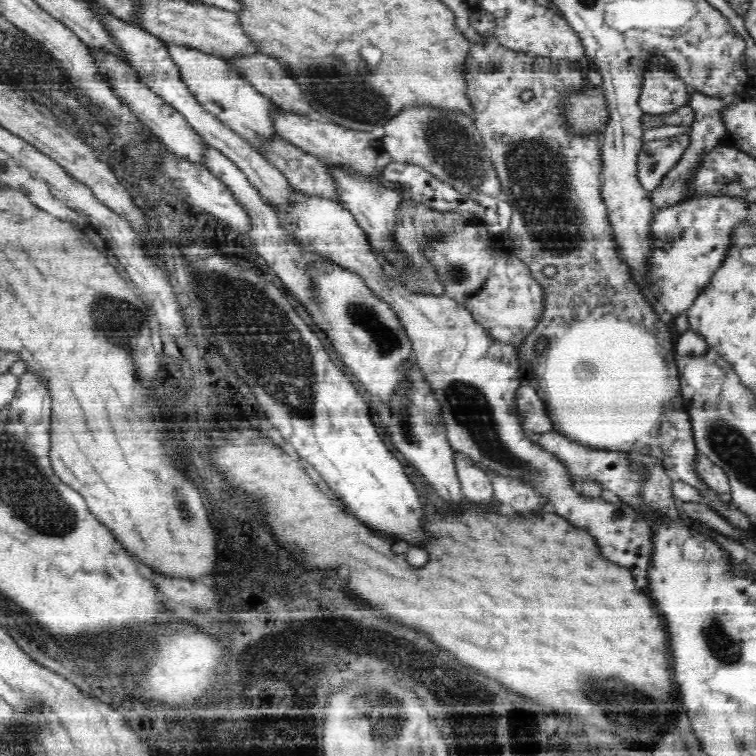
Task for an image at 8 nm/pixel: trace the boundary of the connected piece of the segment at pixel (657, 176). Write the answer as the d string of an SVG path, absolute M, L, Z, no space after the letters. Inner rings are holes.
M687 134L643 142L637 156L640 185L648 191L658 188L664 175L682 158L689 144L690 137Z

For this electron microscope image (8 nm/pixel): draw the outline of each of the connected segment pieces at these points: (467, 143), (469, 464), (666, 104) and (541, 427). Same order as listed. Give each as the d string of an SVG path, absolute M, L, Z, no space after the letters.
M406 108L406 112L398 114L398 118L390 119L384 125L383 145L390 155L391 162L409 162L434 175L445 184L450 184L463 197L469 194L483 194L497 197L501 194L501 183L497 172L484 154L484 143L475 125L475 119L470 115L462 116L462 111L438 112L438 108Z
M456 453L453 459L456 462L462 492L466 494L466 498L476 504L492 502L494 494L492 494L490 475L481 468L480 464L474 463L468 455Z
M654 58L644 74L639 106L648 114L666 114L688 104L686 83L666 66L666 59Z
M522 382L517 390L516 402L518 416L522 420L523 430L536 432L550 432L552 430L552 422L546 414L547 408L542 404L542 400L538 398L536 390L532 386L528 386L532 382Z

